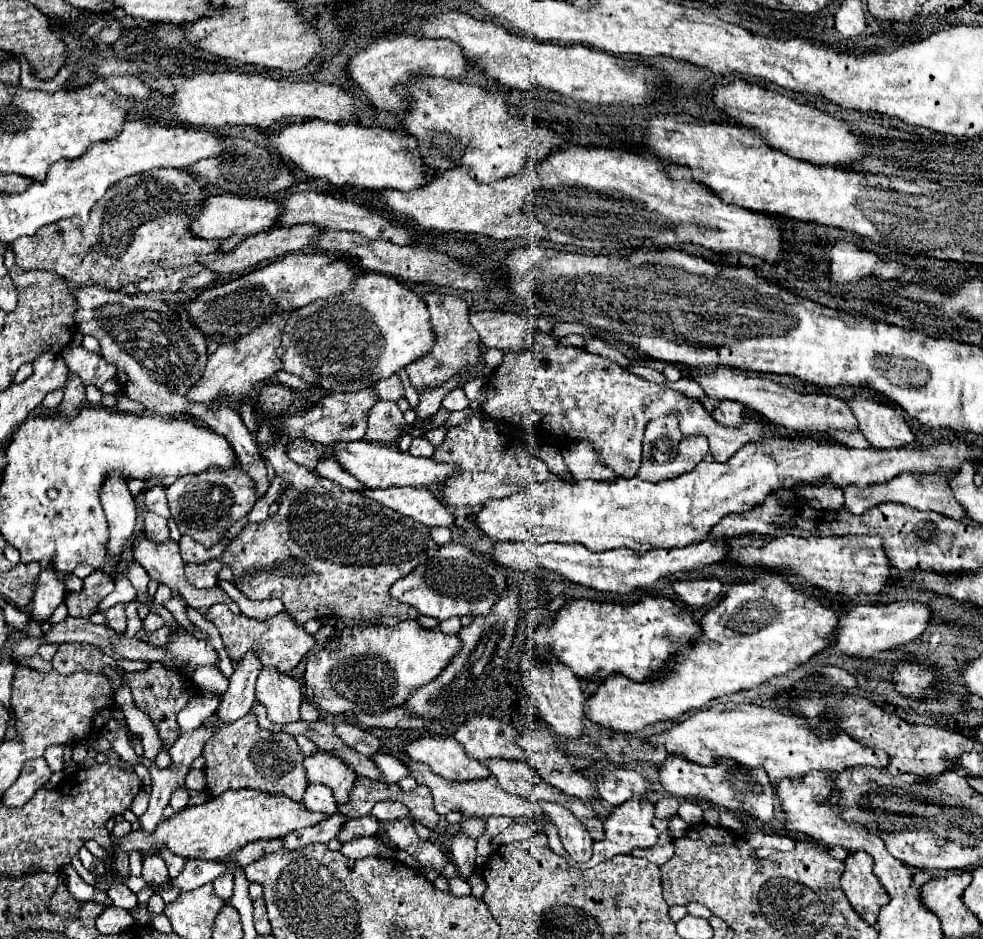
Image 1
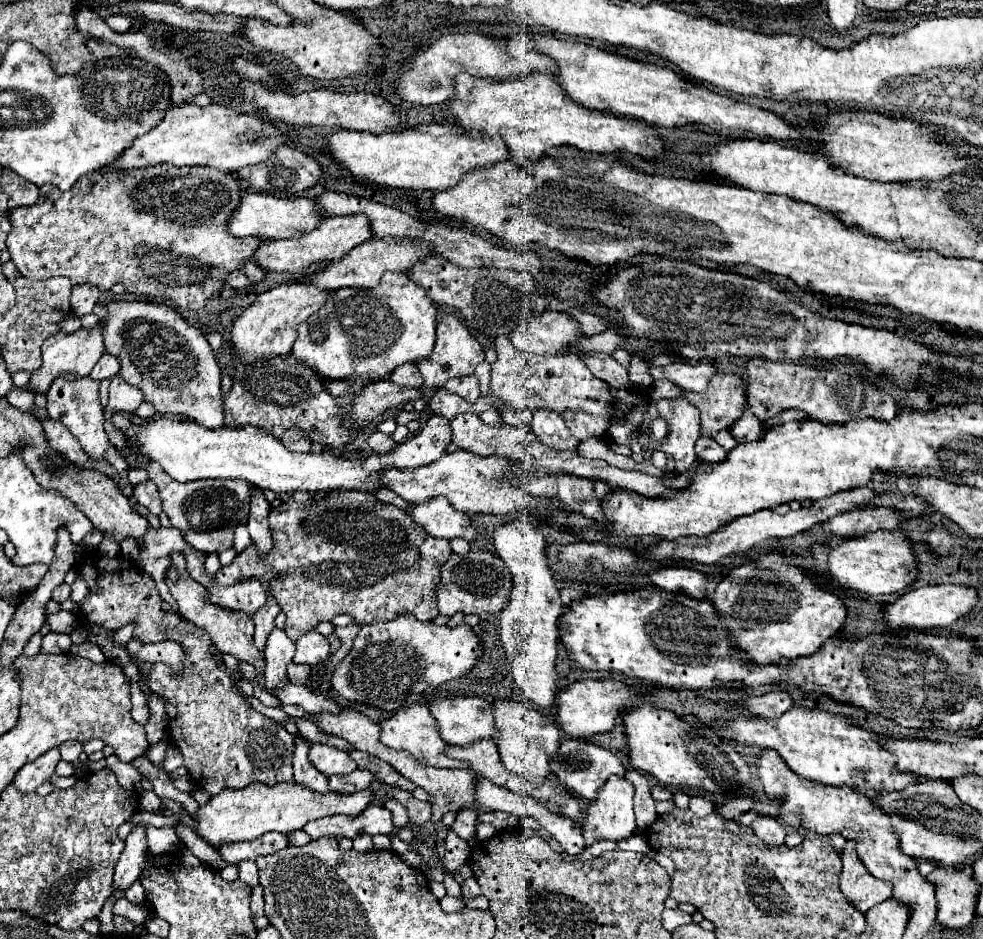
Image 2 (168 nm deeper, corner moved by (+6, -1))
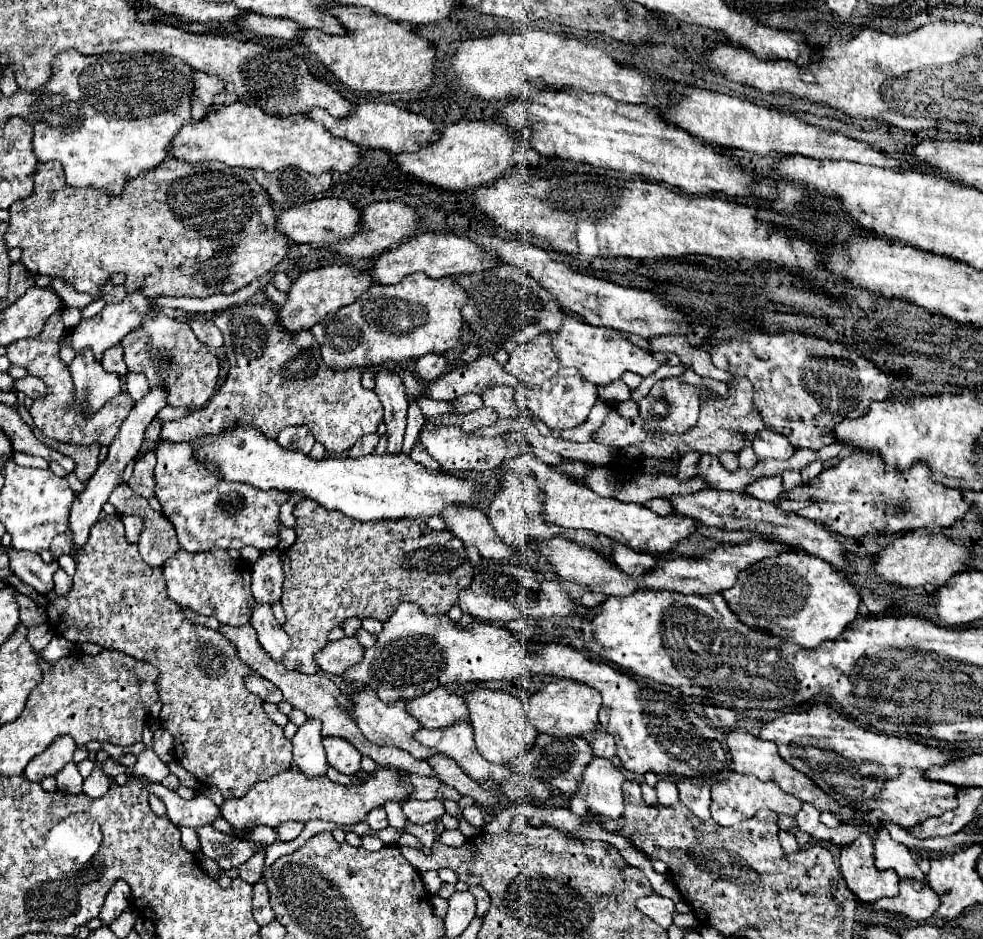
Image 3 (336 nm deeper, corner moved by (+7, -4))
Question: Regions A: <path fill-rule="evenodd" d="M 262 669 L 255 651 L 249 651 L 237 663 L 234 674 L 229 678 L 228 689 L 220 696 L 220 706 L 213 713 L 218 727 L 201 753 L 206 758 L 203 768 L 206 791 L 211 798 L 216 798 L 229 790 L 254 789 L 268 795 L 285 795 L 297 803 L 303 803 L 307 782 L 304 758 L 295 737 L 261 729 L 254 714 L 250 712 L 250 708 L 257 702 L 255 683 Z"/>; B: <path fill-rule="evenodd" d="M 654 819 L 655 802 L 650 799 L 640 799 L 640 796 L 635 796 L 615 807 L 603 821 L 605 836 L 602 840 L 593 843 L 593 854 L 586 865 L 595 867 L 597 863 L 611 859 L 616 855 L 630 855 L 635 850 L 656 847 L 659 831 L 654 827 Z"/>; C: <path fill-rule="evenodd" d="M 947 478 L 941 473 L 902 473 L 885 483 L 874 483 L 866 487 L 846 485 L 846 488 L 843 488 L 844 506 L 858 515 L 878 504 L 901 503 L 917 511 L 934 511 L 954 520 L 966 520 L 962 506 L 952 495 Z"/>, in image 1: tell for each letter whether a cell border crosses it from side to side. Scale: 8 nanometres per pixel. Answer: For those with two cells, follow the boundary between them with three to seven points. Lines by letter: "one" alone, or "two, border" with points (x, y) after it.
A: two, border (249, 712), (230, 723), (218, 726)
B: one
C: one

